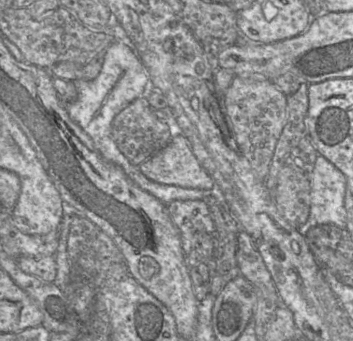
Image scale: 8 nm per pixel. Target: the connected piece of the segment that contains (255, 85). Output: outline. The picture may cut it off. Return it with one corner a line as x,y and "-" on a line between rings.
254,73
250,76
236,75
224,93
224,100
239,148
258,178
265,182
277,142
287,122
286,97
273,81

